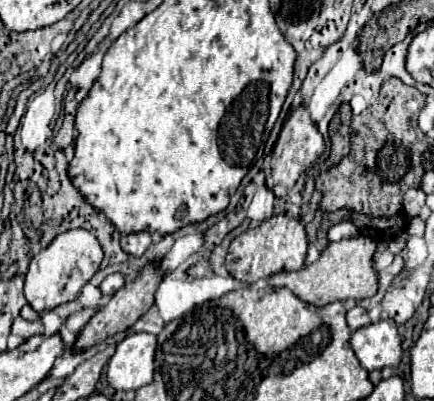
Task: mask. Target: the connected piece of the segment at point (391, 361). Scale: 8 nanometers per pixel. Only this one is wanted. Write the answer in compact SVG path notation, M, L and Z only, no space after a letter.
M382 319L352 333L350 345L366 371L398 367L402 359L402 335L394 319Z

